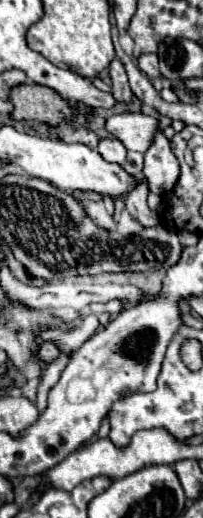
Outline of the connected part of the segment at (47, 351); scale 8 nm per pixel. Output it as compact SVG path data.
M42 343L40 345L40 351L38 351L38 357L40 357L40 361L46 361L46 363L50 363L50 361L54 361L56 357L60 355L60 351L52 345L52 343Z

